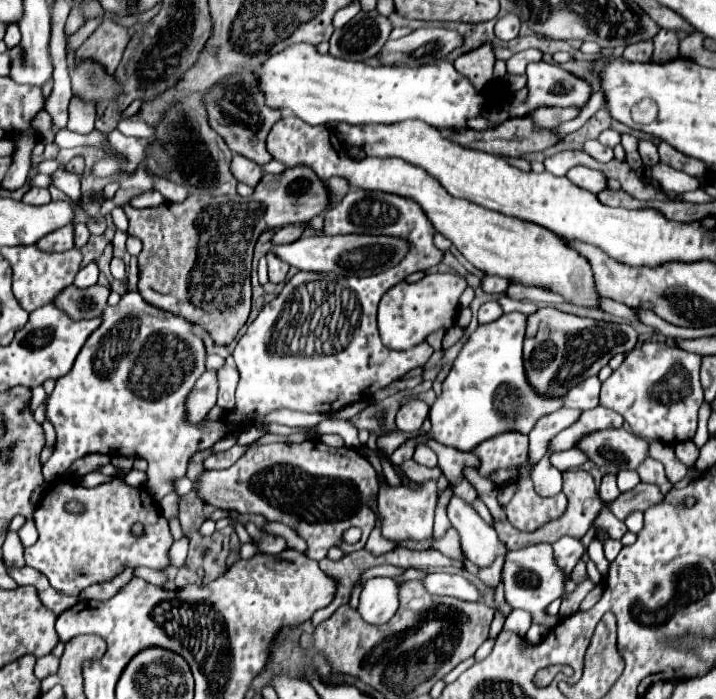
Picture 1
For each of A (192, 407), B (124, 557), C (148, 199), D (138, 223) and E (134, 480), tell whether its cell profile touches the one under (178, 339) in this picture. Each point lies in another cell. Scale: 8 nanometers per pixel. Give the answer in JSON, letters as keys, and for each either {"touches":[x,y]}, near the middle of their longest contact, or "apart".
{"A":{"touches":[185,399]},"B":{"touches":[149,493]},"C":"apart","D":{"touches":[162,308]},"E":{"touches":[147,478]}}

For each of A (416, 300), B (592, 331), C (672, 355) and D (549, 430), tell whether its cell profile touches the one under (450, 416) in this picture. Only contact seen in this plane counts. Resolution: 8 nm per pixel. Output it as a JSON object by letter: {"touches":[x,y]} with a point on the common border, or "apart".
{"A":"apart","B":{"touches":[526,378]},"C":{"touches":[598,394]},"D":{"touches":[552,412]}}

